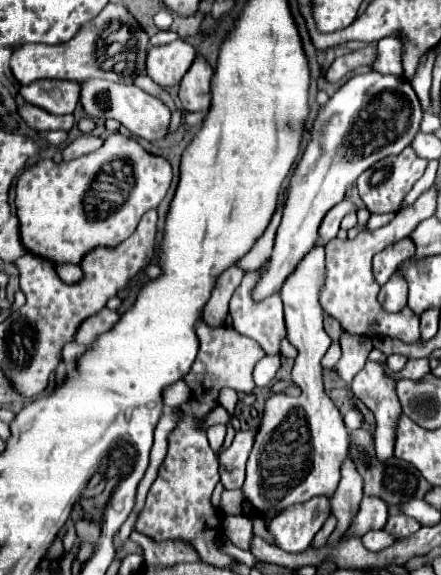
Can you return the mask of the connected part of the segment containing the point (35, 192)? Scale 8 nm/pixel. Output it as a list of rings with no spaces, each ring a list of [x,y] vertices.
[[[110,133],[102,147],[94,153],[82,155],[74,161],[54,163],[52,159],[42,159],[32,167],[24,169],[16,183],[16,215],[20,221],[20,239],[22,245],[40,255],[54,265],[60,261],[80,263],[80,259],[94,247],[106,245],[116,247],[126,237],[130,237],[146,213],[146,209],[156,209],[164,199],[168,187],[172,183],[172,167],[164,157],[148,153],[142,145],[138,145],[132,137],[122,133]]]

